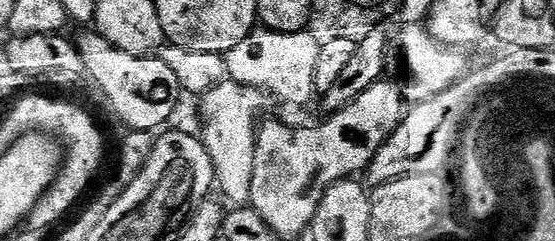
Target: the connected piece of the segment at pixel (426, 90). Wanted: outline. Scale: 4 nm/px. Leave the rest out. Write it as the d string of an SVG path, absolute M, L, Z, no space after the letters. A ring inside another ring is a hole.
M406 24L399 34L393 35L390 49L386 51L386 65L389 73L398 74L397 85L407 103L417 104L440 96L448 88L459 82L468 73L466 58L457 46L442 46L430 35L422 24Z

